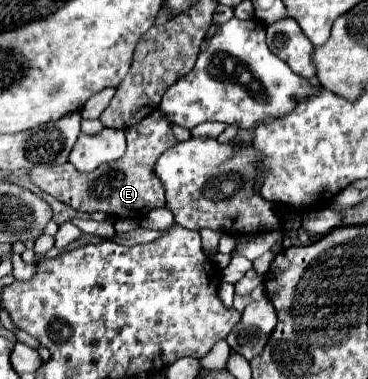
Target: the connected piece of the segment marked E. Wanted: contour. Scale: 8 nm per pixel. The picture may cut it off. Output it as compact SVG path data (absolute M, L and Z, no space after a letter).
M154 110L136 126L126 128L126 154L114 162L98 166L94 172L78 172L70 162L62 166L34 166L30 170L30 182L34 182L42 192L54 196L56 200L72 206L82 212L106 212L116 218L132 218L140 220L150 210L164 206L164 190L162 182L154 174L154 162L160 154L164 154L170 146L178 144L172 124L160 110Z

